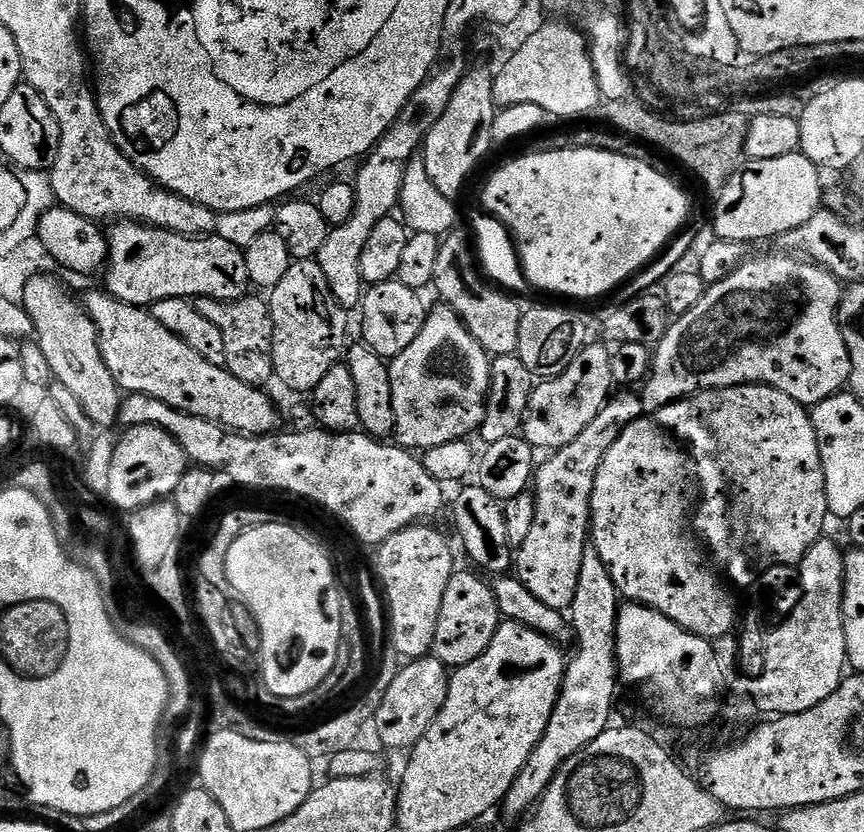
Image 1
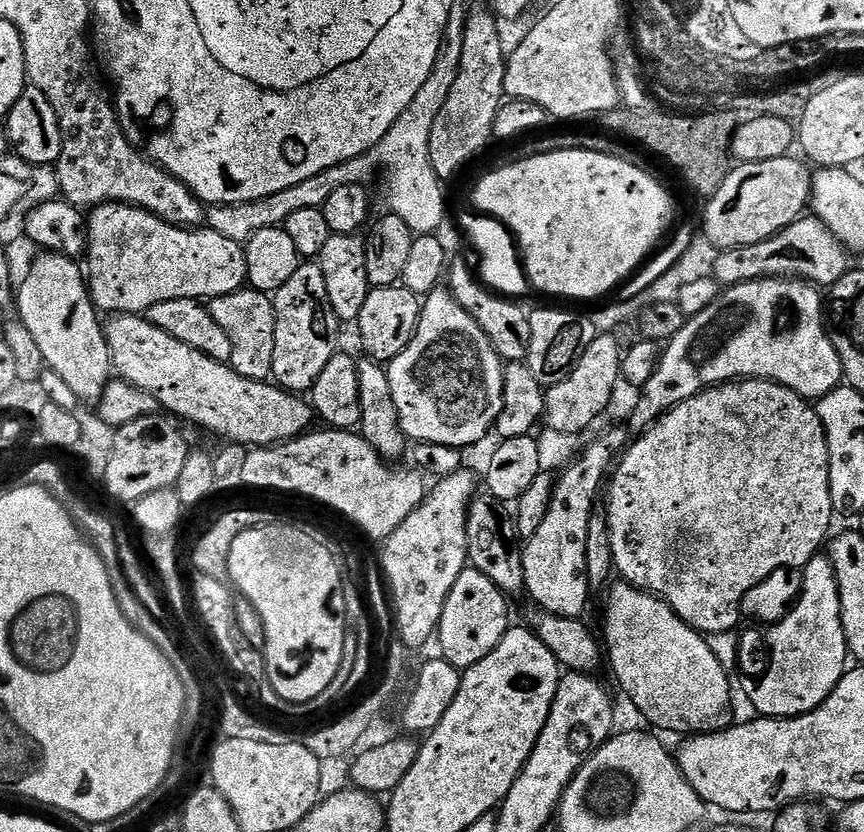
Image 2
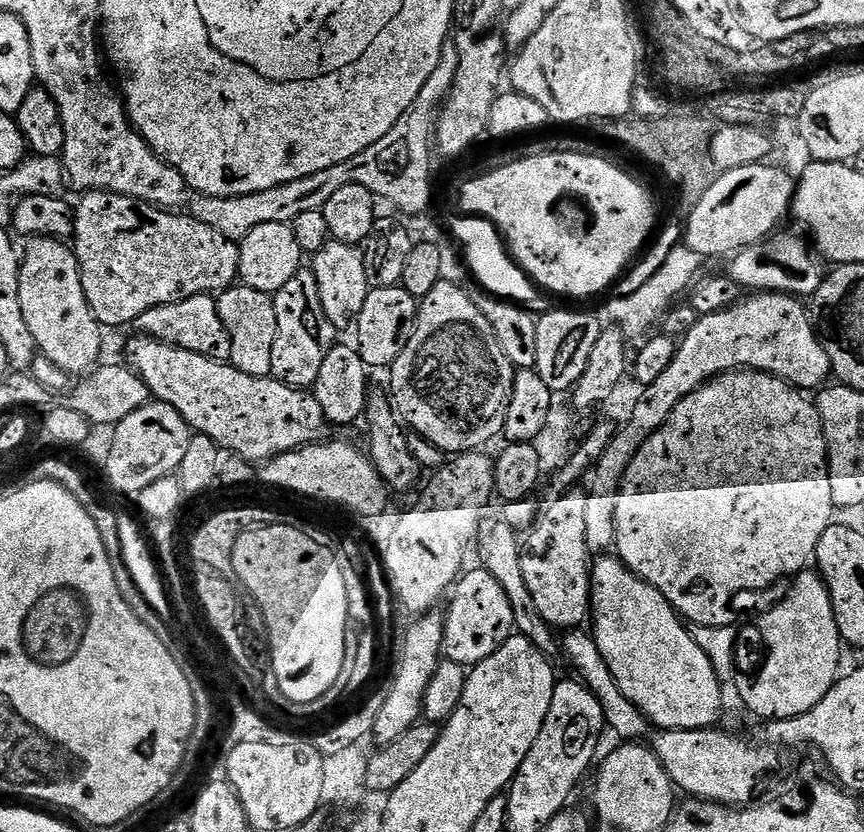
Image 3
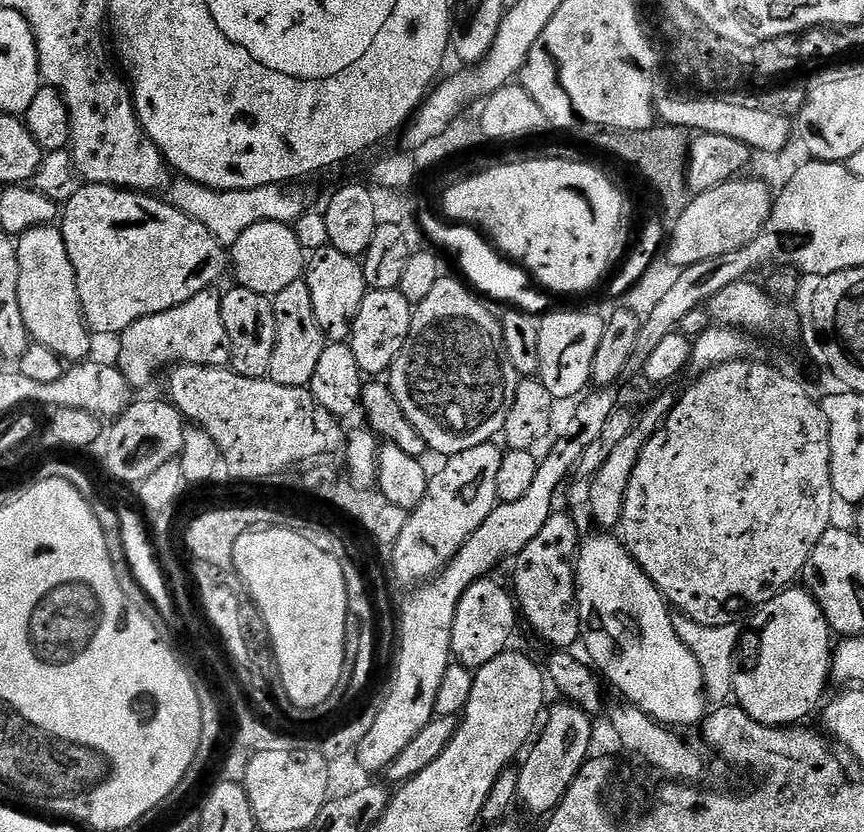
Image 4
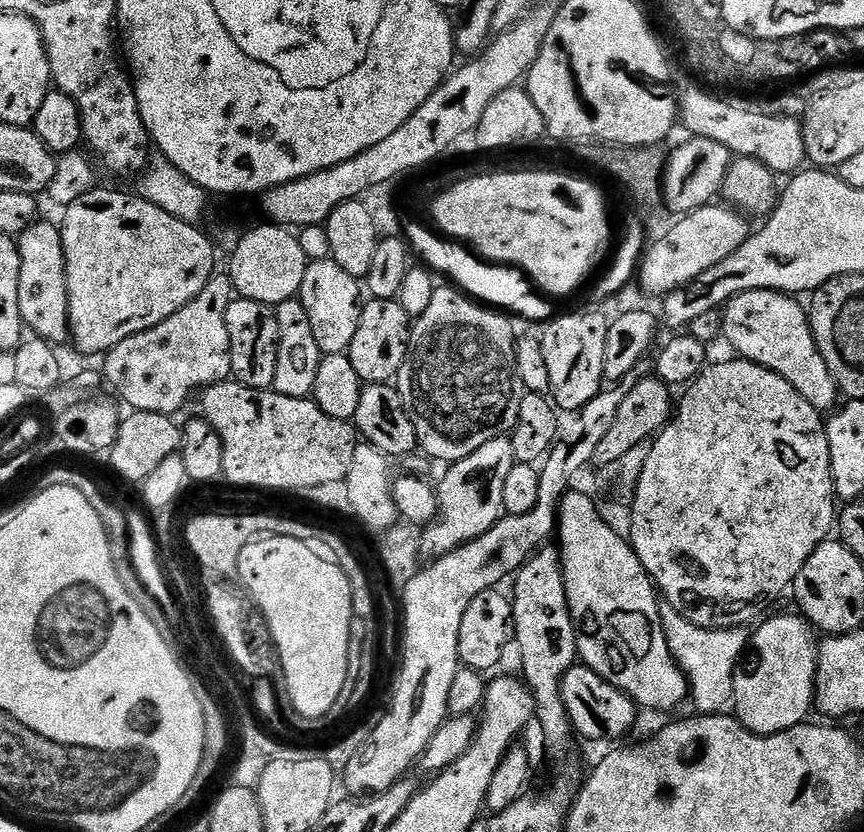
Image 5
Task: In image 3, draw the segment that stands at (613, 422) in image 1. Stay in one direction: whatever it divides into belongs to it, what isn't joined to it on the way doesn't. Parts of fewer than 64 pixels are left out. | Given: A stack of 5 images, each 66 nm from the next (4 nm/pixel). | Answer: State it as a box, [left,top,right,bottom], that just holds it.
[520,490,592,630]

